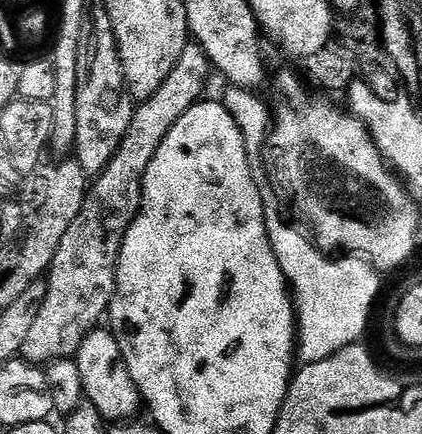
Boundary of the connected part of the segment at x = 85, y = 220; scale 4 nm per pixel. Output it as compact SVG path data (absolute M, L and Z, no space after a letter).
M191 42L183 50L175 70L167 74L167 82L163 82L163 86L155 90L152 98L142 100L136 105L131 126L127 126L127 134L115 158L111 158L111 162L101 171L101 175L92 181L79 210L79 218L71 222L67 234L63 234L63 242L59 242L59 250L55 250L53 265L47 273L48 288L45 300L38 304L32 313L31 330L24 339L20 359L26 360L29 364L49 366L56 360L76 357L82 342L106 319L109 303L113 301L113 292L117 289L117 259L121 253L121 243L125 231L133 225L133 219L141 210L141 183L147 174L147 166L151 166L151 158L155 158L171 126L175 126L175 122L179 122L179 118L183 118L183 114L187 114L187 110L191 110L194 104L204 97L201 95L205 92L209 72L211 73L211 65L207 54L197 43Z

